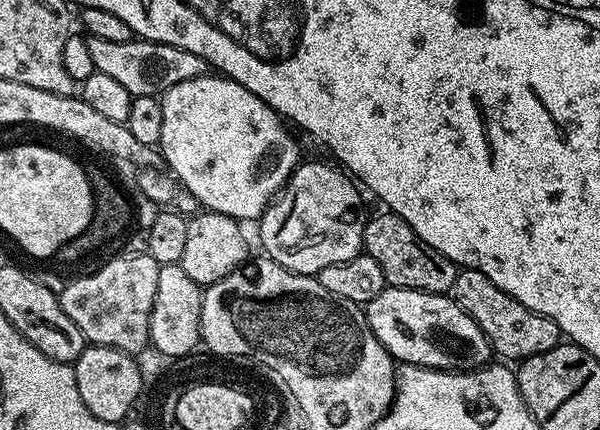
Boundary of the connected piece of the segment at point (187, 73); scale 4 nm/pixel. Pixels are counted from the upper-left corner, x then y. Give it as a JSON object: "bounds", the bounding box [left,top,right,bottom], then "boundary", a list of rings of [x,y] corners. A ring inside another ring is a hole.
{"bounds":[87,35,210,97],"boundary":[[[89,35],[87,50],[90,51],[91,58],[95,60],[95,69],[99,73],[107,73],[107,77],[119,81],[119,85],[123,85],[123,89],[127,89],[127,93],[134,96],[155,95],[160,97],[175,85],[183,81],[191,81],[210,70],[209,63],[203,61],[203,57],[195,57],[195,53],[187,53],[178,47],[140,37],[116,42]]]}

